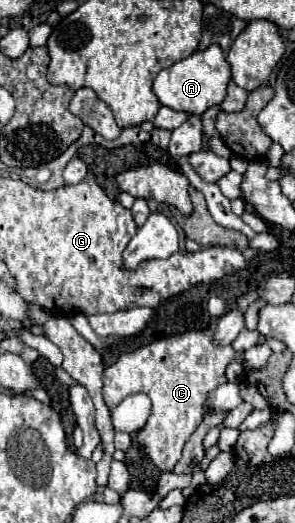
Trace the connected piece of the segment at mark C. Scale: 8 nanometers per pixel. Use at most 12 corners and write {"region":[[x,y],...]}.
{"region":[[213,329],[157,339],[103,373],[109,409],[145,393],[137,441],[171,471],[235,357]]}

